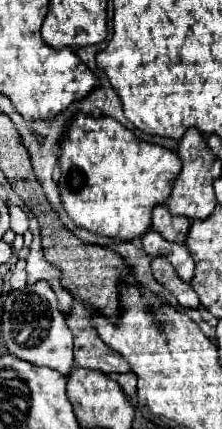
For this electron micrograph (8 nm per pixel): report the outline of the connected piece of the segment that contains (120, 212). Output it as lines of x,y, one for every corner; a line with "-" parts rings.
77,115
65,135
67,139
61,145
61,157
59,157
61,167
59,195
63,209
75,221
75,225
91,233
123,241
131,241
147,233
151,227
153,207
169,197
171,185
181,171
181,159
177,157
177,153
147,141
143,143
127,127
123,127
119,121
111,117
99,117
95,121
91,115

